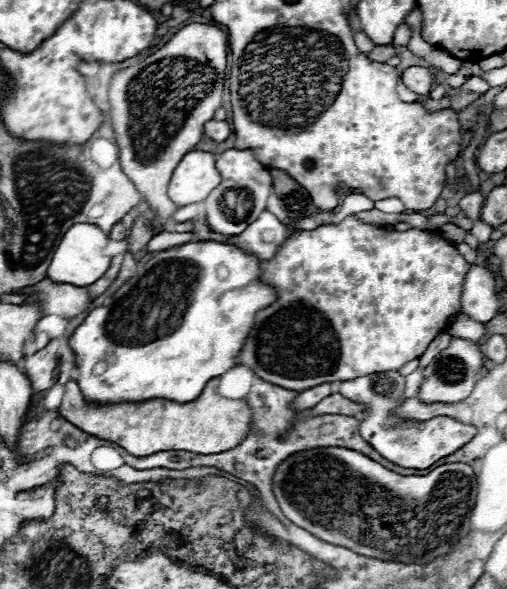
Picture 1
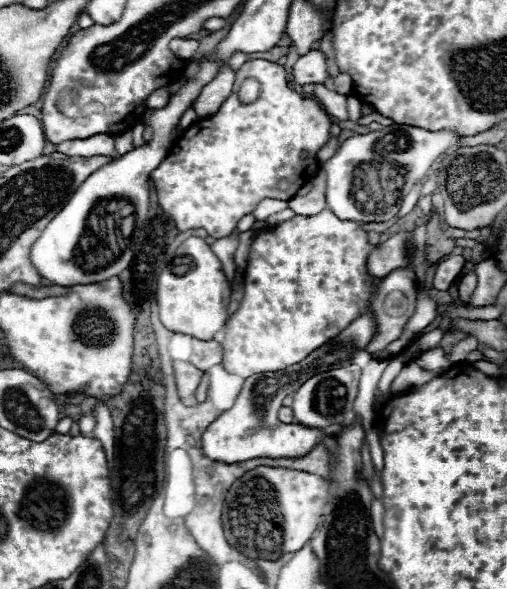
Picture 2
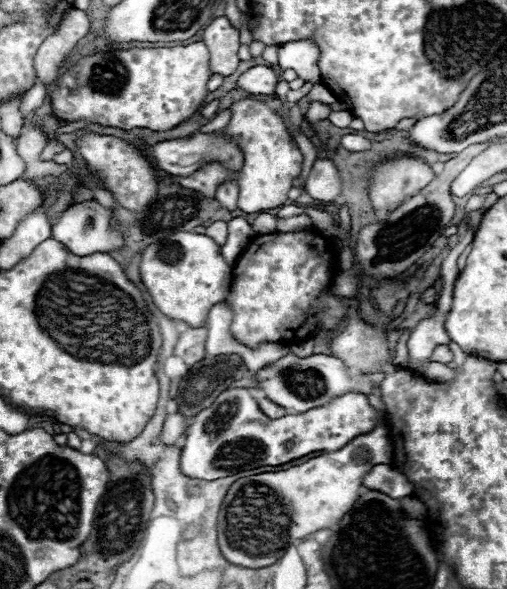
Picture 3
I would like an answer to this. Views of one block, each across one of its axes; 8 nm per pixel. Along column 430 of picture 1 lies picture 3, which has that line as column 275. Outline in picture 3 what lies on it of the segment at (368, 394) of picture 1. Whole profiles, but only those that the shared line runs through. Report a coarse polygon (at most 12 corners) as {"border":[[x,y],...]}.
{"border":[[248,388],[190,418],[182,474],[216,480],[340,450],[378,412],[354,392],[274,422]]}

